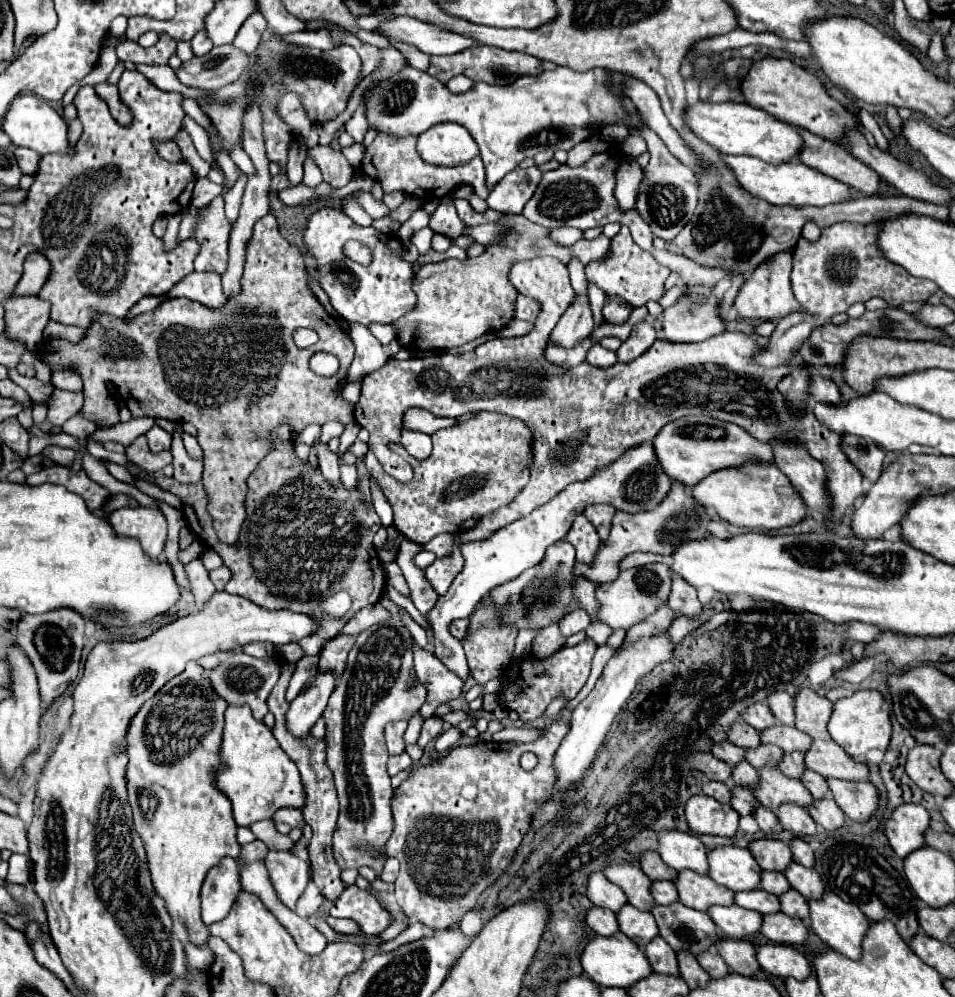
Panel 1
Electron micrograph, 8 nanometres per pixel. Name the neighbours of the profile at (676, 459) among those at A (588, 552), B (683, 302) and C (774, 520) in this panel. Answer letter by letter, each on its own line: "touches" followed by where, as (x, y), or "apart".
A: apart
B: apart
C: touches (731, 467)

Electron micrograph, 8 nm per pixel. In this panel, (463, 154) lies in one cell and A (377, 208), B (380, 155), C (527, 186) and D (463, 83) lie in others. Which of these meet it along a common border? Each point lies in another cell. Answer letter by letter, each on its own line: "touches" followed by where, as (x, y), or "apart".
A: apart
B: touches (439, 164)
C: apart
D: apart

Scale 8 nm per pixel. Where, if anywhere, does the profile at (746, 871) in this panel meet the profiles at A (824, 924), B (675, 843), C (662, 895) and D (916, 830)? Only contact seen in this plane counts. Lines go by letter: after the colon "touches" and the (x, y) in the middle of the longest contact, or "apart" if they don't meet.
A: apart
B: touches (707, 862)
C: apart
D: apart

